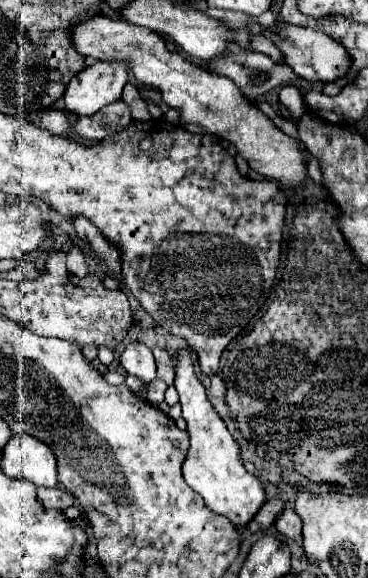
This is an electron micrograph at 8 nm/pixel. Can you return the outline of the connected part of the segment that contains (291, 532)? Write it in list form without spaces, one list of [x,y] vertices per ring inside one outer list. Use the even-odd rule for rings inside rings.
[[[286,508],[284,512],[282,512],[282,516],[276,520],[276,530],[282,534],[282,536],[286,536],[286,538],[292,538],[294,542],[302,542],[302,520],[300,520],[300,516],[292,510],[292,508]]]

